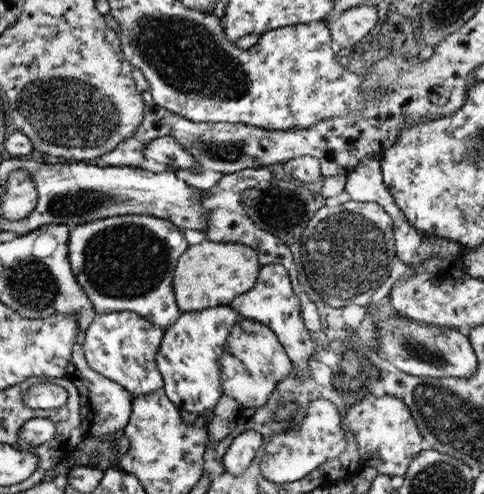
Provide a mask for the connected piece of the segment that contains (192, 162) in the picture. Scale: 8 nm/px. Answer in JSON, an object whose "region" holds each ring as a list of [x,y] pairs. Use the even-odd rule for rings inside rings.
{"region":[[[170,135],[161,136],[151,140],[144,149],[146,159],[152,158],[158,164],[166,164],[169,170],[198,169],[197,160],[186,147],[178,143]]]}

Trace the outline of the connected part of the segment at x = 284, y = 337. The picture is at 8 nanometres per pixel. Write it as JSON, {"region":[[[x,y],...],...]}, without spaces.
{"region":[[[261,265],[258,282],[254,288],[246,294],[234,298],[227,306],[240,315],[237,316],[237,321],[249,318],[270,328],[284,348],[284,352],[289,356],[290,362],[292,362],[291,374],[297,374],[301,378],[307,377],[309,358],[315,351],[314,341],[310,336],[311,331],[306,328],[304,319],[302,319],[303,311],[299,304],[299,298],[294,294],[290,276],[284,265]]]}

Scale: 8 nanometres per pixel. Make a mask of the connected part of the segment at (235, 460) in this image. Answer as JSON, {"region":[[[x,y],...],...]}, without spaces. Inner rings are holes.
{"region":[[[245,431],[235,437],[223,456],[223,466],[233,475],[239,475],[260,452],[263,438],[259,432]]]}

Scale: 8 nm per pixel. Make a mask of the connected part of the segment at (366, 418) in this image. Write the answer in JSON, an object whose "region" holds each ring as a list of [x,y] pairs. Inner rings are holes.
{"region":[[[367,394],[348,410],[343,422],[350,441],[358,447],[363,465],[372,466],[378,474],[390,478],[404,476],[410,461],[427,447],[410,409],[396,396]]]}

